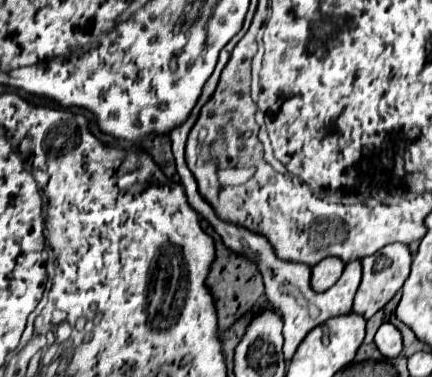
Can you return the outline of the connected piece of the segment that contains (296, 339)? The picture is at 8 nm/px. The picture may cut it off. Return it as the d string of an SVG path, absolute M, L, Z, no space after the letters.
M232 39L232 41L226 45L228 49L222 49L220 61L218 61L218 65L216 65L216 71L212 73L210 81L204 85L198 105L192 109L192 113L188 115L188 119L186 119L180 127L176 127L176 129L170 133L170 139L172 139L172 153L174 161L176 161L176 171L178 171L178 175L180 175L180 183L182 183L184 189L186 189L186 195L188 195L190 205L214 227L216 233L220 233L220 237L224 239L224 243L226 243L230 249L236 249L236 253L244 253L246 257L252 257L252 261L256 261L256 265L258 265L258 269L260 269L260 273L262 273L262 277L264 277L264 287L266 287L268 305L270 305L270 307L282 317L282 321L284 321L284 329L282 329L282 335L284 335L284 357L286 357L286 361L290 361L292 355L296 353L296 347L302 343L302 339L304 339L314 327L326 323L330 317L346 315L346 313L352 311L352 301L354 301L356 289L358 289L358 285L360 285L362 267L360 267L360 261L348 263L346 269L344 269L344 273L342 273L342 277L338 279L338 283L336 283L332 289L328 289L326 293L316 293L316 291L312 291L312 287L310 287L310 267L308 267L308 265L278 259L278 257L272 253L272 245L270 245L270 241L268 241L264 235L260 237L260 233L254 233L254 231L250 231L250 229L246 229L246 227L240 227L240 225L228 223L228 221L222 221L222 219L216 215L216 211L212 209L212 205L198 193L196 179L194 179L194 175L190 173L190 169L186 167L186 161L184 161L186 137L188 137L192 125L194 125L196 119L198 119L200 103L206 103L206 99L210 99L212 91L216 89L216 83L218 83L218 79L220 79L220 71L224 69L224 65L226 65L226 61L228 61L228 57L230 57L230 53L232 53L232 49L236 47L236 43L238 43L238 41Z

